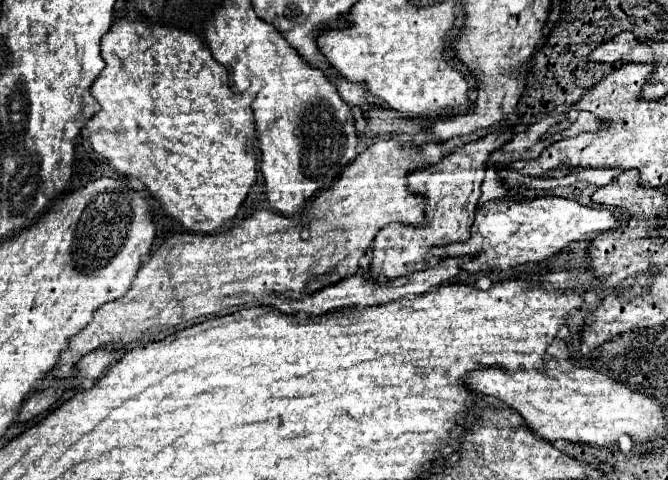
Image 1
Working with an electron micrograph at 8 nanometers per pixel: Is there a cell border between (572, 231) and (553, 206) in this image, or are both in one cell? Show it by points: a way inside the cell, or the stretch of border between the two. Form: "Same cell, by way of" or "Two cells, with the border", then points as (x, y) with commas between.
Same cell, by way of (567, 227)

